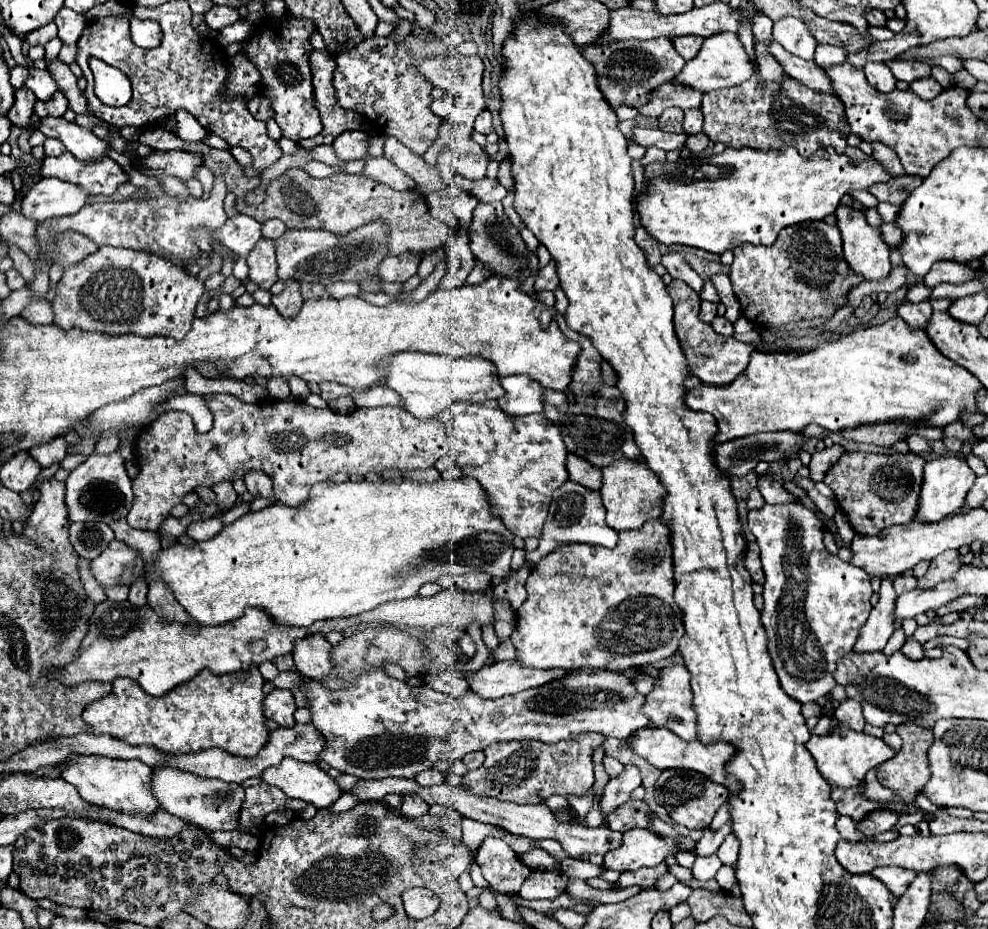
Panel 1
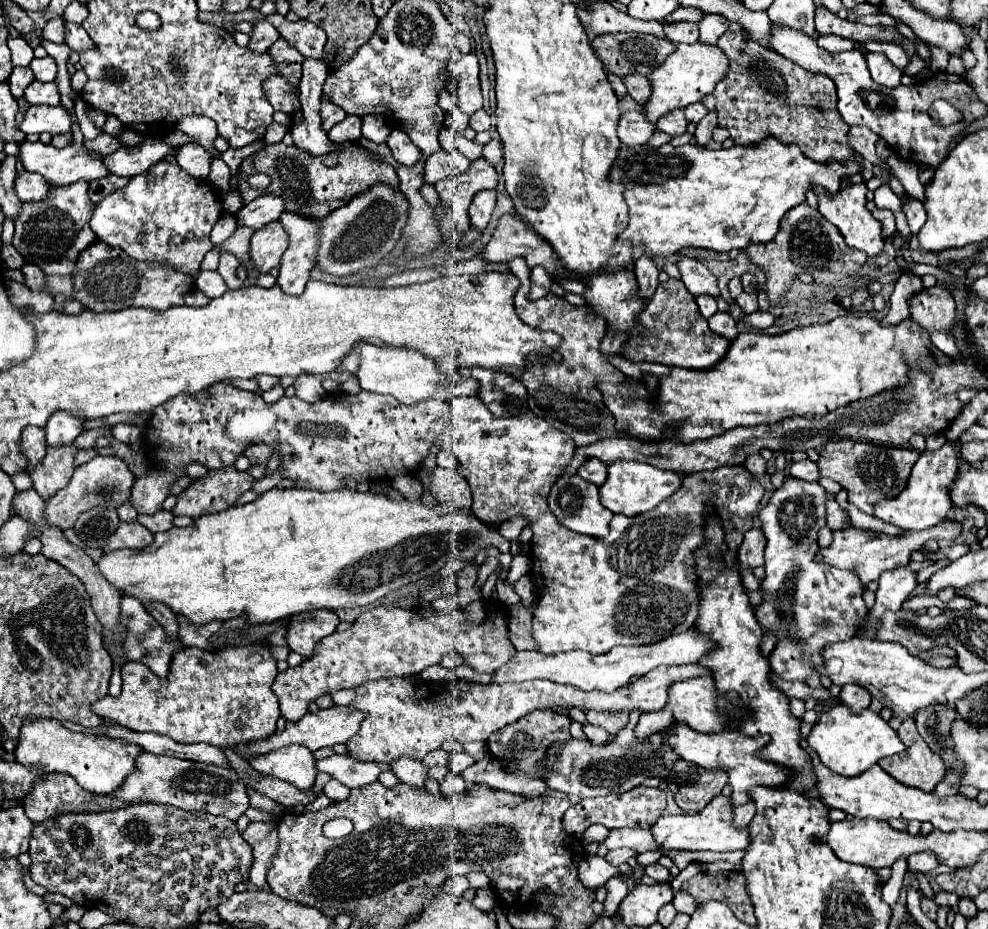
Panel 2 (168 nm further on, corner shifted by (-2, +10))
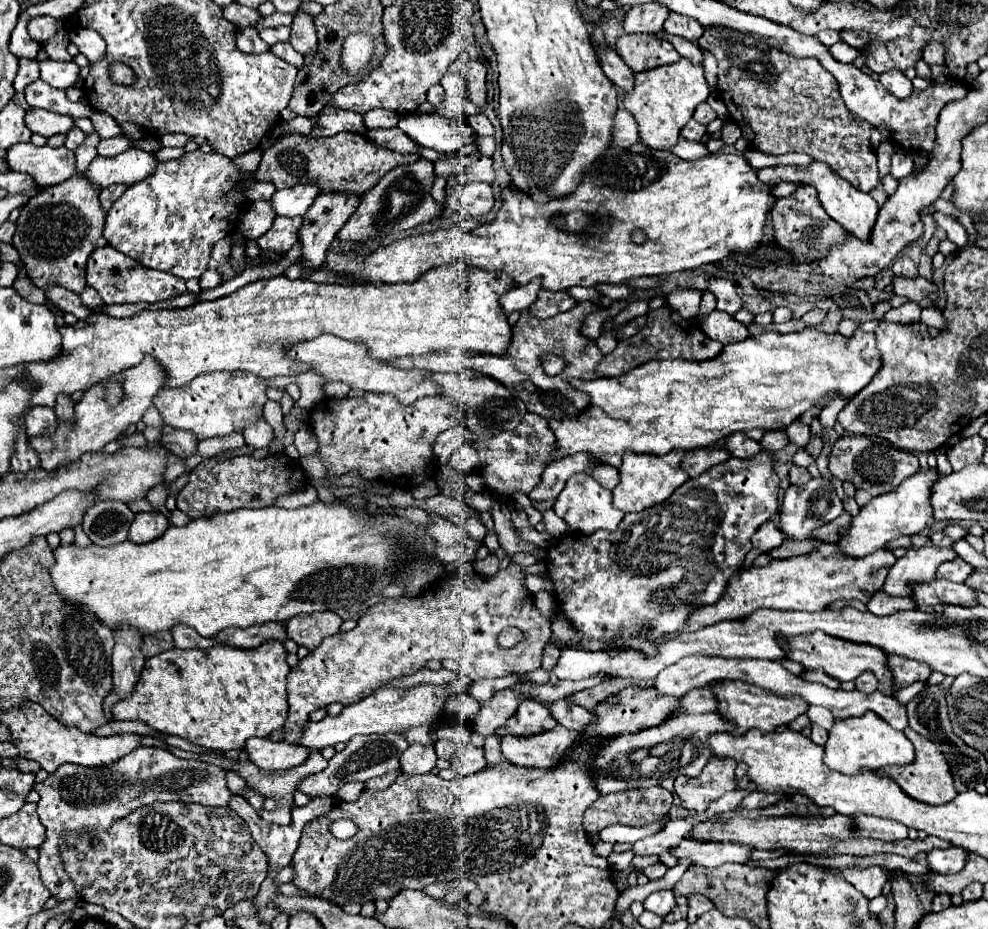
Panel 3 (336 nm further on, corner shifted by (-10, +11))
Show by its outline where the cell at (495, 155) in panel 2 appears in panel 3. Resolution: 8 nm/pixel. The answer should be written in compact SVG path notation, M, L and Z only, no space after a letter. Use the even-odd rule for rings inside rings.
M488 136L488 138L476 138L476 146L478 146L478 152L482 152L484 156L492 156L494 154L494 136Z

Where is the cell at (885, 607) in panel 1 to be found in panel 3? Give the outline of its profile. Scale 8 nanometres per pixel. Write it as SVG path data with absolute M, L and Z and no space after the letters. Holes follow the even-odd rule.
M926 542L922 548L908 550L906 556L898 558L890 568L888 578L884 582L884 592L890 596L910 596L910 582L926 582L936 574L938 564L946 560L954 560L956 552L952 546L942 548L934 542Z

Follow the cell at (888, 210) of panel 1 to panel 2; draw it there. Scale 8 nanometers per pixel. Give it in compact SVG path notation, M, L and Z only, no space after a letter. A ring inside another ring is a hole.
M906 195L906 199L902 201L902 209L906 213L906 219L908 219L908 225L910 225L912 235L916 235L916 231L920 231L920 227L926 221L926 211L922 207L922 201L916 199L916 197Z

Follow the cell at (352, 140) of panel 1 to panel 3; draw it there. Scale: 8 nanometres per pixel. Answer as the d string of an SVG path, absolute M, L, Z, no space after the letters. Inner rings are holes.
M324 108L316 116L312 124L312 136L334 136L342 130L366 134L366 126L362 122L362 116L356 112L346 112L340 108Z

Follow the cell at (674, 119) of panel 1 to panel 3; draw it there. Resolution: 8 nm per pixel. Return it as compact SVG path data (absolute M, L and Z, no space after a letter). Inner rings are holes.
M690 120L690 122L684 126L684 130L682 130L682 138L686 138L686 140L696 140L696 142L700 142L700 140L704 138L704 134L706 134L706 126L698 124L696 120Z

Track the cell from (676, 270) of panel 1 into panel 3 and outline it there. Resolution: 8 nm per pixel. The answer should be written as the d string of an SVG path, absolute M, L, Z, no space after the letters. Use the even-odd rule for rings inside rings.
M710 278L708 290L716 296L716 308L734 316L742 308L742 300L736 294L736 286L724 278Z

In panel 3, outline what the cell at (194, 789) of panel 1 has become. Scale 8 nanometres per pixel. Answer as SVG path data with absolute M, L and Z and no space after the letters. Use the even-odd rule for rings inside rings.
M138 746L124 758L118 758L106 766L80 766L62 764L44 782L34 784L40 794L38 816L46 828L46 840L40 844L38 870L44 886L58 900L78 898L74 882L64 870L60 858L62 832L88 832L88 830L108 830L116 820L128 816L140 806L150 806L154 802L196 802L204 806L228 806L232 792L226 786L224 770L216 764L200 760L176 758L172 752L162 748Z

